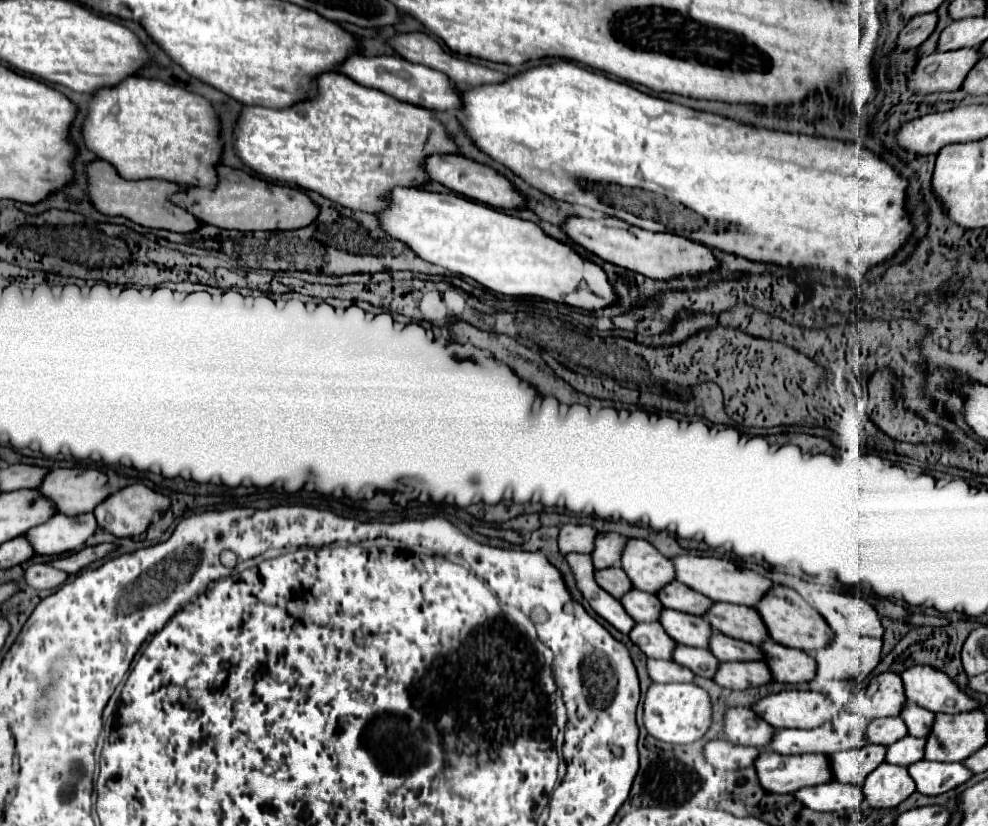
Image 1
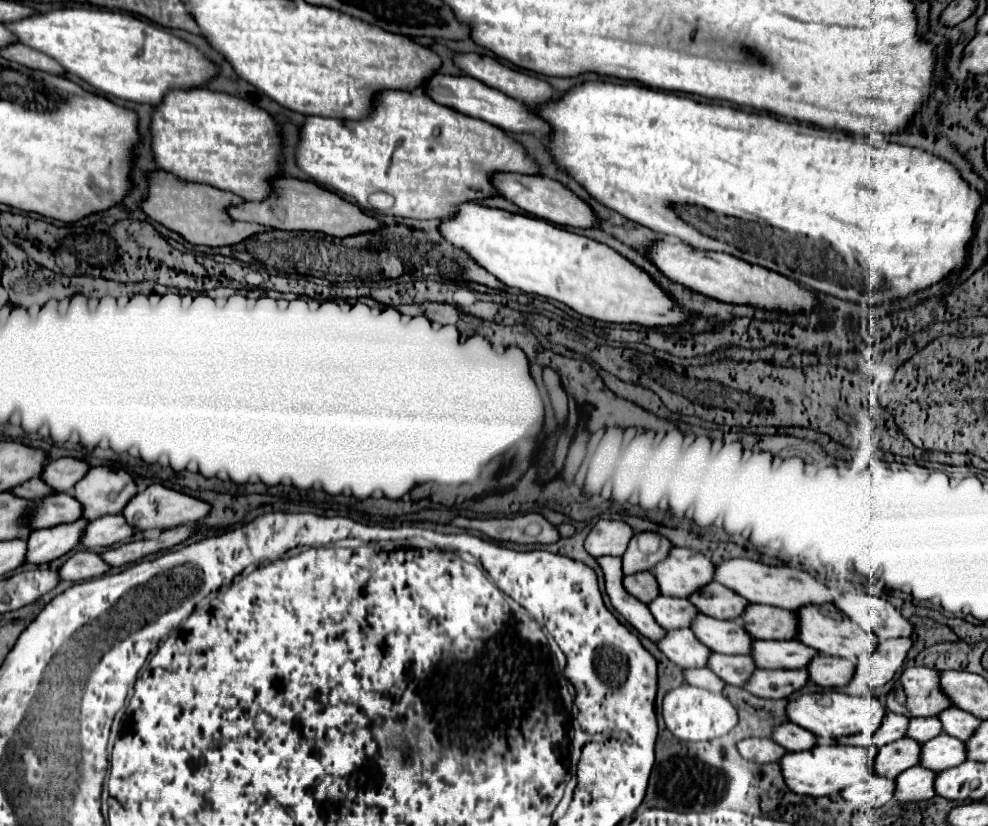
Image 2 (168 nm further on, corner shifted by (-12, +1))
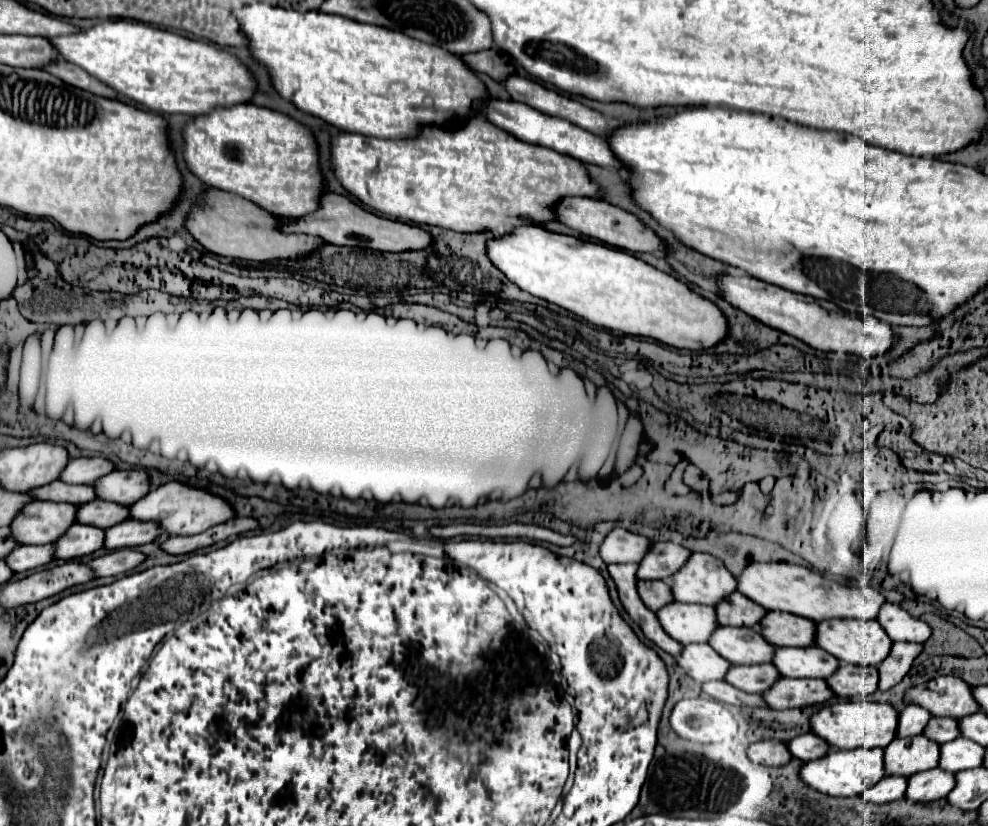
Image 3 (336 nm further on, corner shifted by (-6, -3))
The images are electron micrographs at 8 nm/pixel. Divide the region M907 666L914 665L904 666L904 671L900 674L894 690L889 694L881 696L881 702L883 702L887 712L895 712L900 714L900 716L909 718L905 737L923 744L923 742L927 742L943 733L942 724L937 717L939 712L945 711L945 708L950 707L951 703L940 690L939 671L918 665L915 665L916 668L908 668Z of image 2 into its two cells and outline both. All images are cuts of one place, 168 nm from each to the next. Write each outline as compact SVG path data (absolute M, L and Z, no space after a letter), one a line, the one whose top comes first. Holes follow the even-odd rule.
M915 665L904 666L894 690L881 696L885 710L900 716L931 717L939 716L951 703L939 686L939 671Z
M912 717L908 721L905 737L923 744L941 733L943 733L942 724L937 717Z

